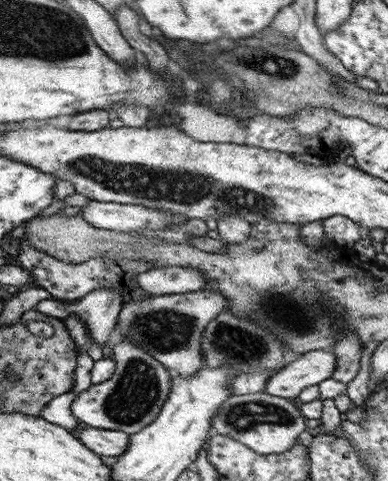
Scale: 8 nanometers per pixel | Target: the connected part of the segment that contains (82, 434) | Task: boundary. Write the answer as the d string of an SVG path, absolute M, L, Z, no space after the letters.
M79 426L75 430L78 439L98 455L104 457L120 456L130 447L130 435L124 431L98 429L90 426Z

